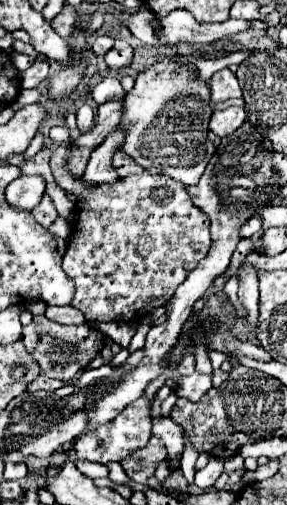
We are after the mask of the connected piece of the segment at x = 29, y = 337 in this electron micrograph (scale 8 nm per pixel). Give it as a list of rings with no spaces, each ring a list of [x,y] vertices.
[[[34,315],[32,323],[22,329],[20,341],[24,343],[26,351],[38,361],[42,375],[68,381],[100,353],[98,349],[102,335],[98,331],[90,331],[86,325],[58,325],[44,315]]]

